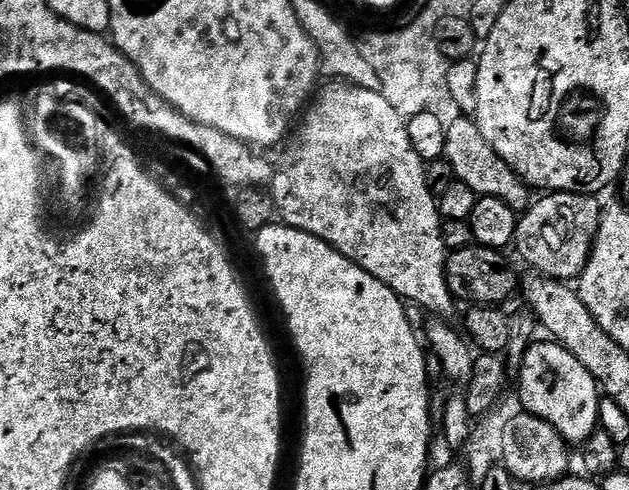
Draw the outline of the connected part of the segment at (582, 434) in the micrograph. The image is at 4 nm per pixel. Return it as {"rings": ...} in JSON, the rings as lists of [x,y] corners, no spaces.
{"rings":[[[533,342],[525,353],[518,378],[520,407],[552,425],[567,444],[583,445],[600,427],[601,387],[578,357],[560,343],[548,342]]]}

